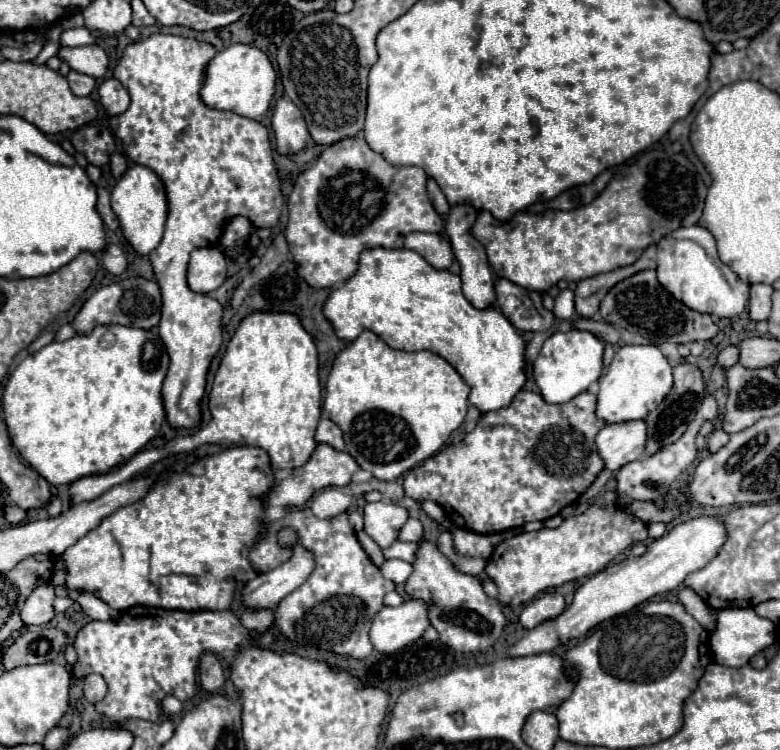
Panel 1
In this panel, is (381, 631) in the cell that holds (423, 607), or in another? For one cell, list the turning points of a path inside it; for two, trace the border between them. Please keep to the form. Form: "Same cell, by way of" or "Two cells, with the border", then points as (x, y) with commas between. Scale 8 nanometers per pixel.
Same cell, by way of (402, 618)

